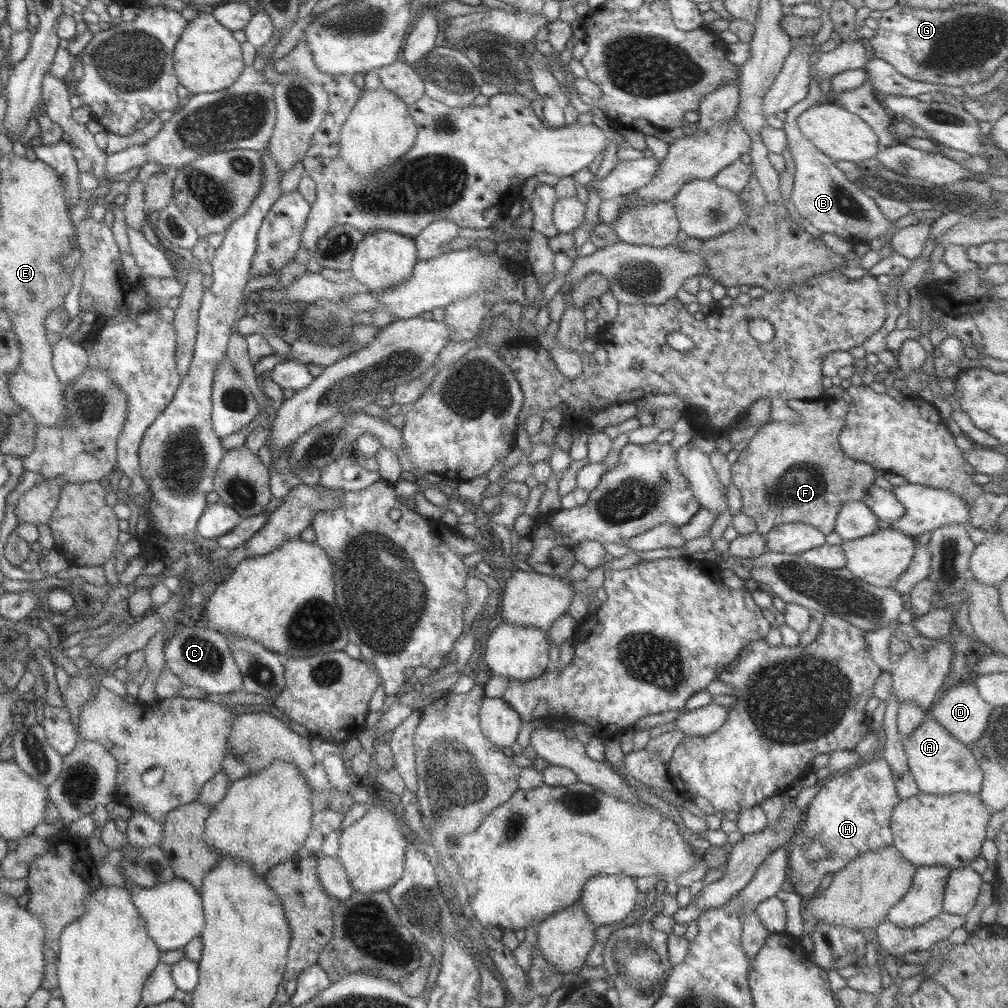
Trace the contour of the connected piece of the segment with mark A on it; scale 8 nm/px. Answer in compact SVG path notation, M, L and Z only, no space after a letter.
M935 719L921 723L913 733L903 740L903 750L907 758L910 776L918 791L925 794L946 795L965 792L973 795L980 793L982 772L967 745L951 737L945 727Z

